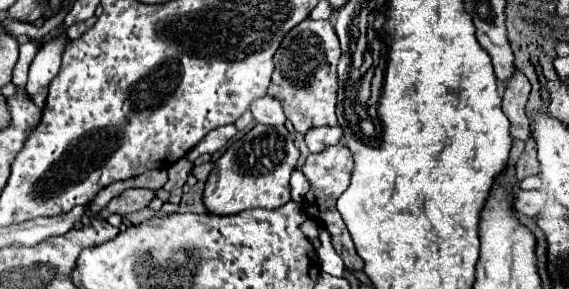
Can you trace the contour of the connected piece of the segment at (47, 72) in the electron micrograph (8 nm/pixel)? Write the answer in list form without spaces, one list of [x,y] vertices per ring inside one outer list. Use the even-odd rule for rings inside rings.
[[[59,36],[47,44],[41,46],[41,50],[37,52],[31,68],[29,68],[29,80],[27,80],[27,94],[29,100],[33,100],[33,104],[43,110],[45,100],[47,100],[47,86],[49,82],[57,76],[59,72],[59,64],[61,64],[61,54],[65,50],[65,40],[67,36]]]

